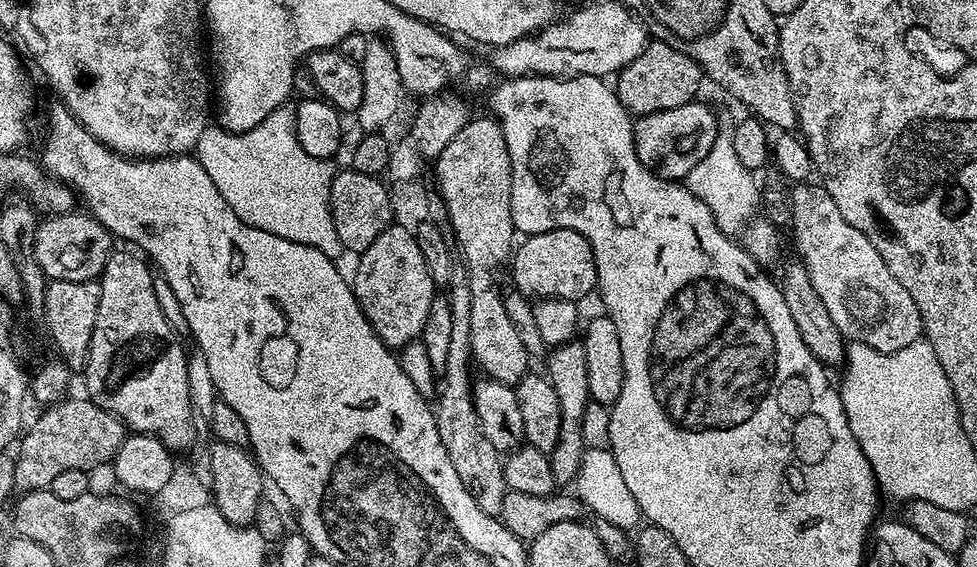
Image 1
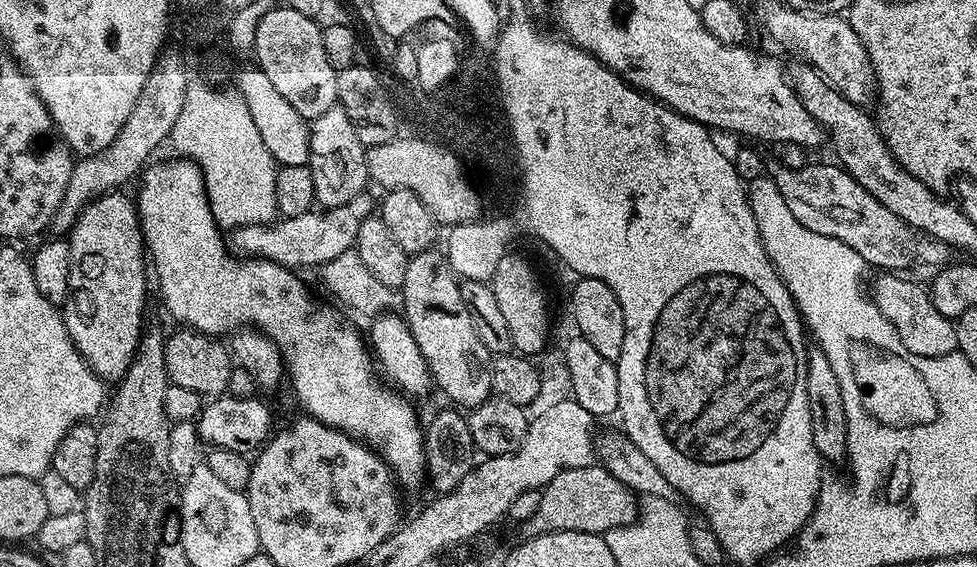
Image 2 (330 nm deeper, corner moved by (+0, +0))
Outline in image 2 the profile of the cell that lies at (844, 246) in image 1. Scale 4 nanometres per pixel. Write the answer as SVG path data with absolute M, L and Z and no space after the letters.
M880 274L876 280L876 289L871 289L870 298L886 314L886 322L898 330L898 338L910 354L918 354L922 358L938 358L957 351L956 325L938 310L934 310L934 302L928 296L928 288L919 288L912 280L903 280L900 274Z

